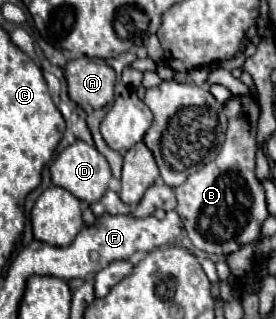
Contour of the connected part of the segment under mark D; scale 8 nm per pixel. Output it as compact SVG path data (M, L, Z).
M76 141L74 145L68 145L54 159L54 163L50 165L50 177L52 177L52 183L56 187L62 187L62 189L70 191L74 197L78 197L86 205L94 205L106 193L112 173L110 173L110 167L108 167L106 159L96 151L96 147L90 147L84 141Z

